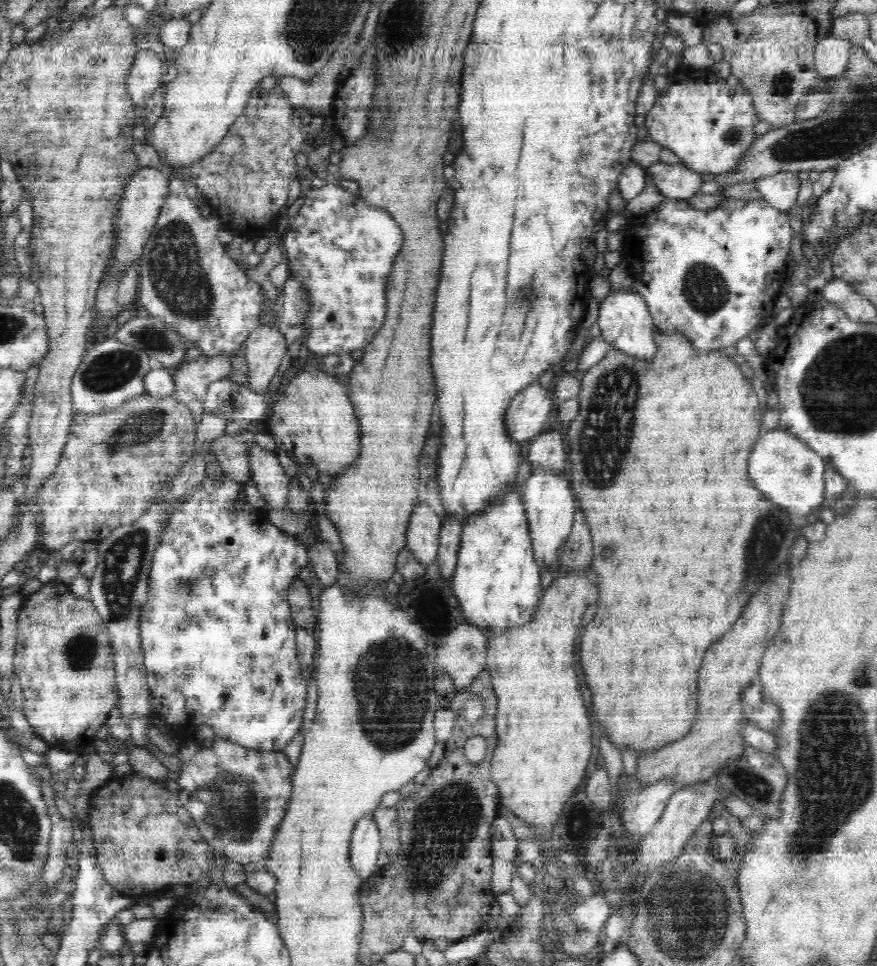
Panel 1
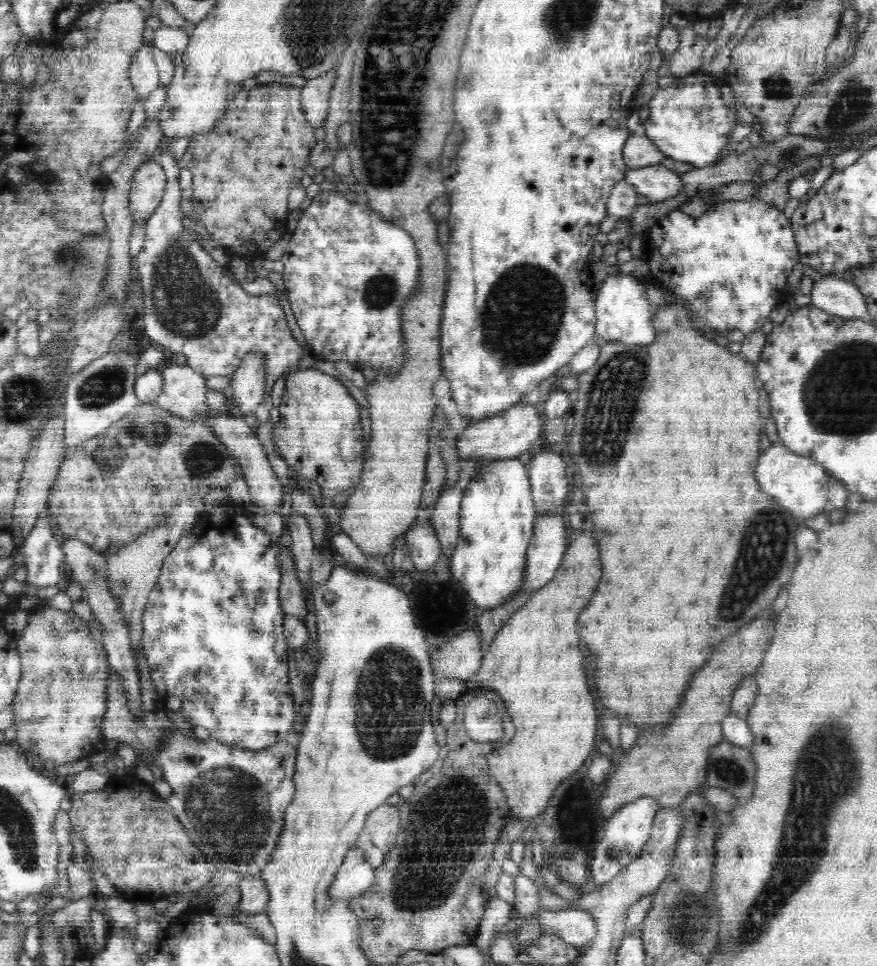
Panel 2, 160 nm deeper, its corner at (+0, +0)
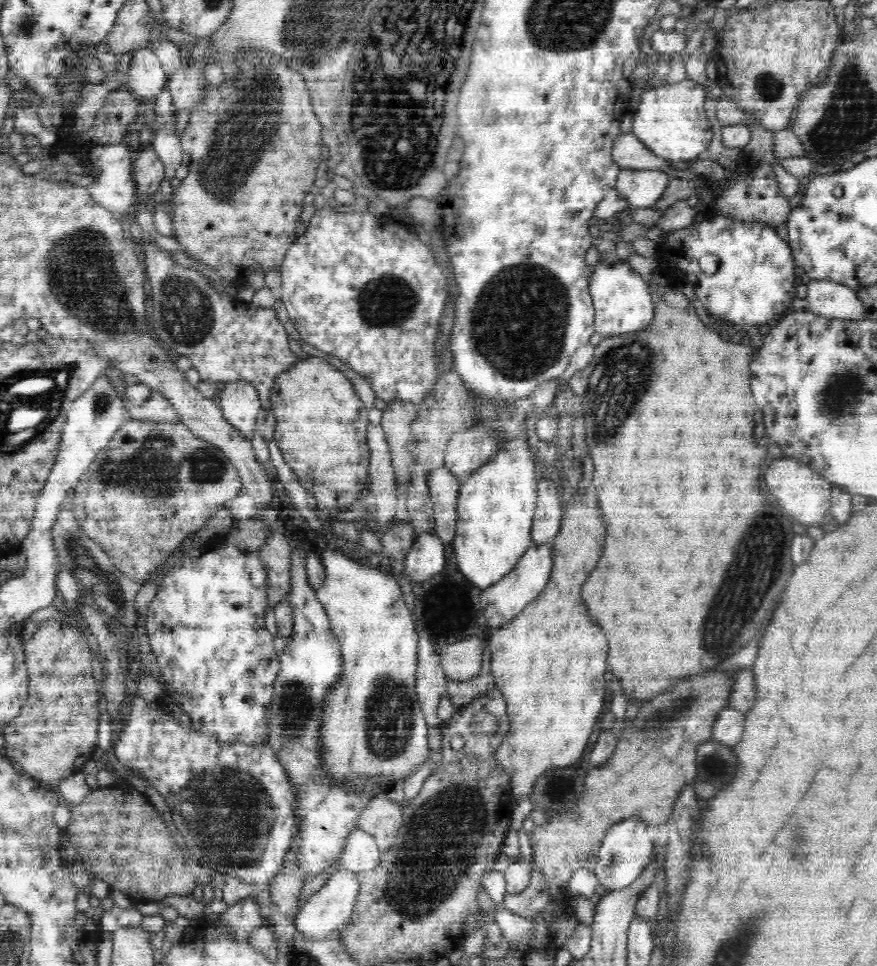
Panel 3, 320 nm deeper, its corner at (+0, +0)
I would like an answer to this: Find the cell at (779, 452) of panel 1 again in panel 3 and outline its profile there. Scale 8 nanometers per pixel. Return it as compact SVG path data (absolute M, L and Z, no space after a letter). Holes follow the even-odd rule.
M783 456L768 466L768 470L764 472L764 480L768 484L770 494L774 494L778 498L778 504L784 510L788 510L798 522L802 522L806 526L816 526L828 514L833 483L824 480L820 474L816 474L816 471L812 470L807 463Z

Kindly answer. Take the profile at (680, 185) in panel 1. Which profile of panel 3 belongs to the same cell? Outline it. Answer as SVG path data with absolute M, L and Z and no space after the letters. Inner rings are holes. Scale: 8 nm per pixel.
M621 169L617 178L616 189L626 198L630 206L651 207L663 196L670 176L662 170Z

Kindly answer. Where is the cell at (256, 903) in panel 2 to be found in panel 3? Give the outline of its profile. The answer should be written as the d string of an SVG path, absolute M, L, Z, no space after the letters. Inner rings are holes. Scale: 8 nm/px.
M251 897L247 900L238 902L228 908L228 911L217 917L215 926L222 928L232 928L231 932L244 936L258 927L266 926L262 910L256 903L256 898Z

